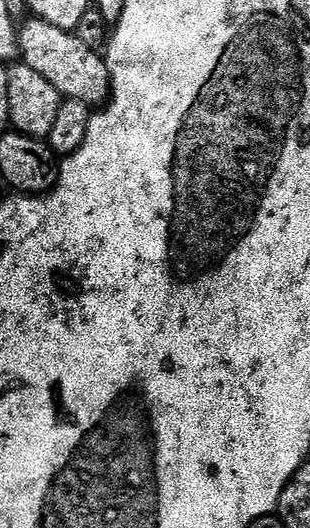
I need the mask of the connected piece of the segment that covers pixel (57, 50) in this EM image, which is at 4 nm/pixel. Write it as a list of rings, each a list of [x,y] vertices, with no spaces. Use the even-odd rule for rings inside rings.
[[[31,17],[21,23],[18,38],[21,61],[28,68],[40,72],[40,76],[44,76],[44,80],[48,80],[48,84],[52,84],[63,99],[80,101],[91,108],[101,107],[109,99],[110,73],[105,57],[99,51],[88,48],[74,32]]]

